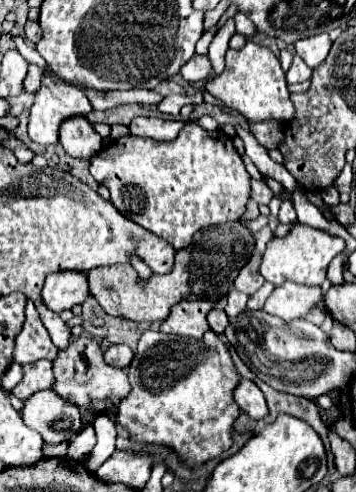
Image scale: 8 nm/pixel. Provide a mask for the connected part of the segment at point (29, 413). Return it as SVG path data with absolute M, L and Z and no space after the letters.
M53 389L33 393L19 411L23 423L35 429L47 445L71 441L81 429L81 413Z

